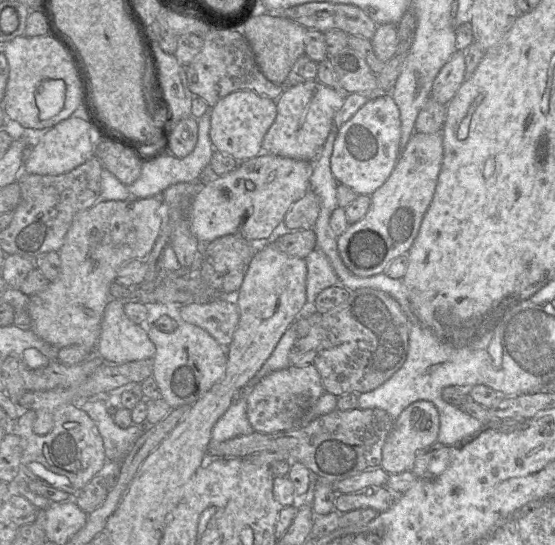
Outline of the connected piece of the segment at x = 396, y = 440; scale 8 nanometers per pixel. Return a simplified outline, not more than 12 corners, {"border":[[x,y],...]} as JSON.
{"border":[[418,400],[395,419],[380,466],[411,471],[437,441],[439,412]]}

